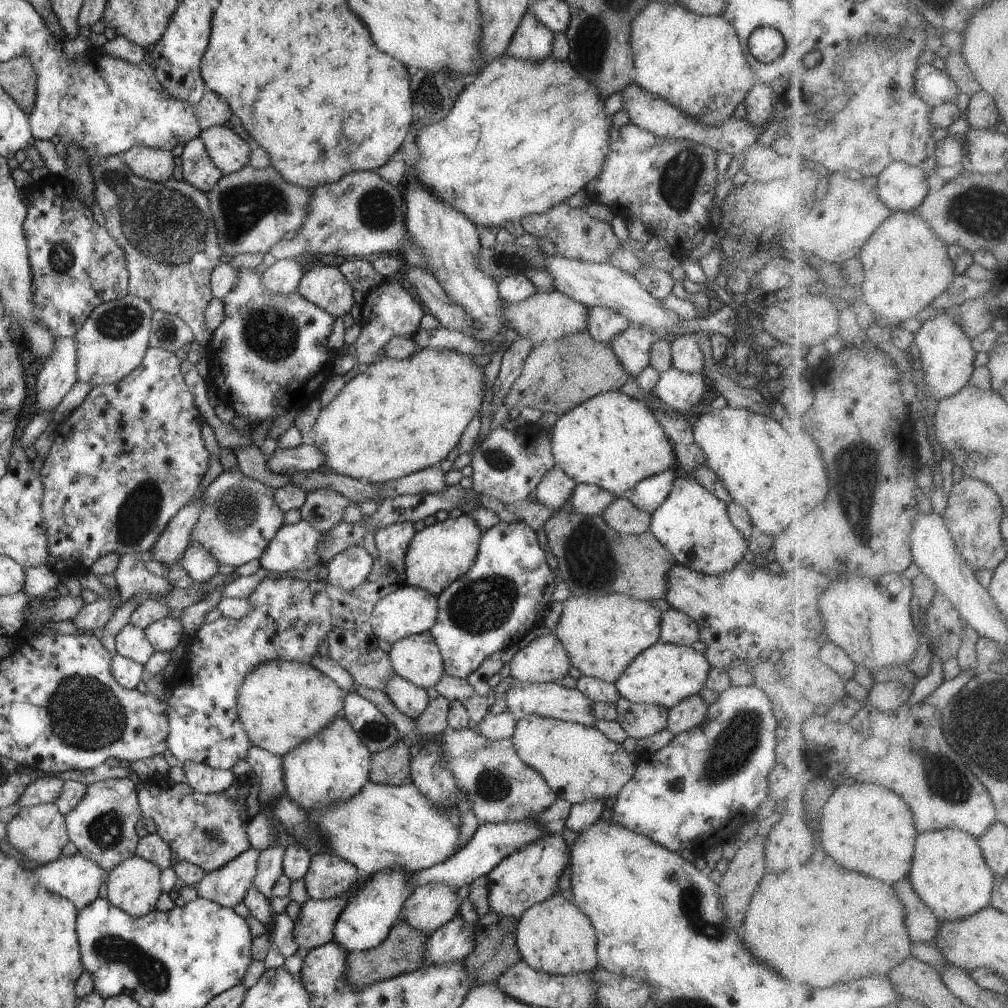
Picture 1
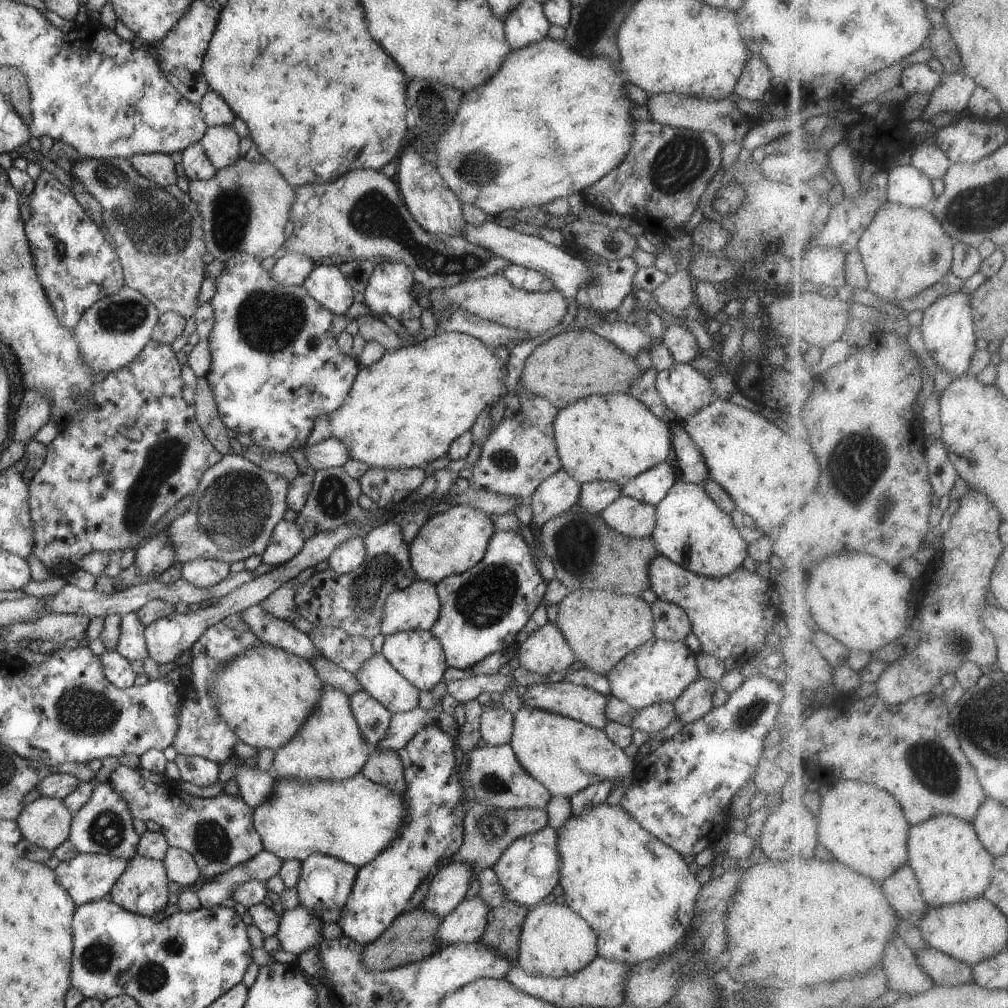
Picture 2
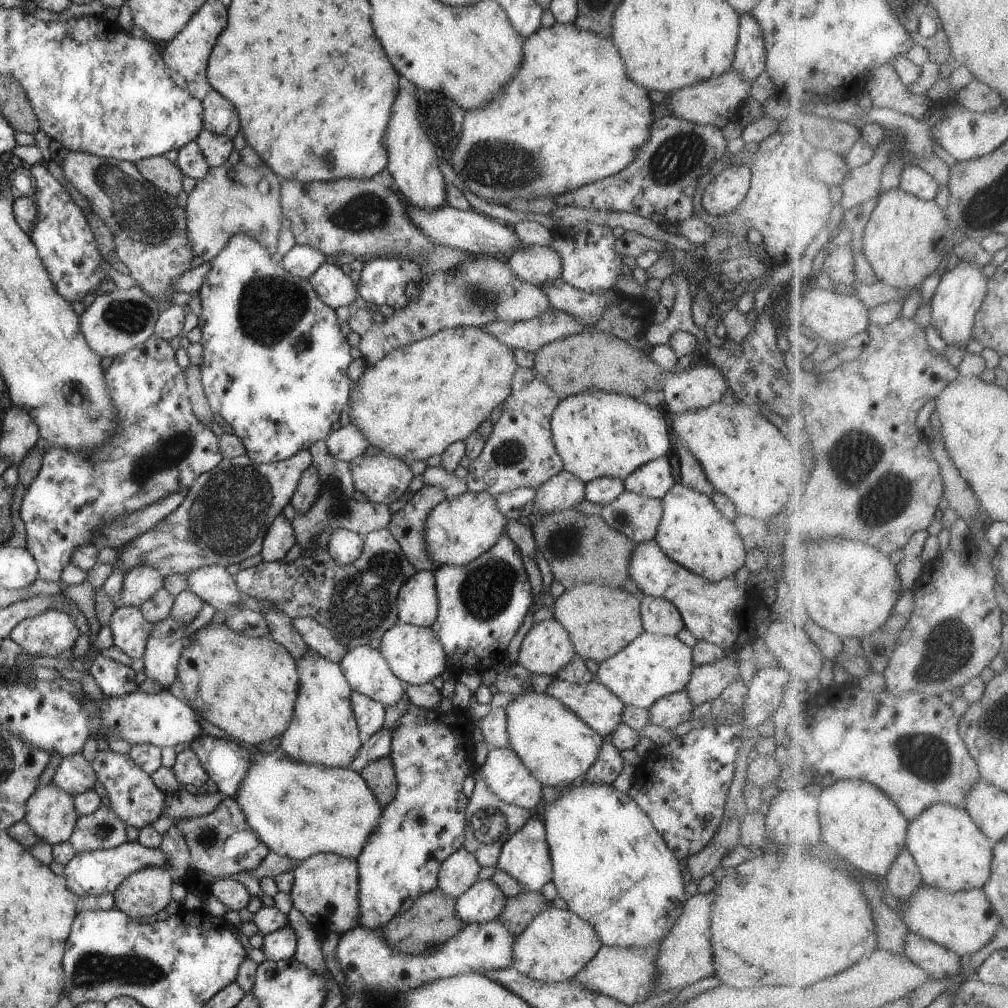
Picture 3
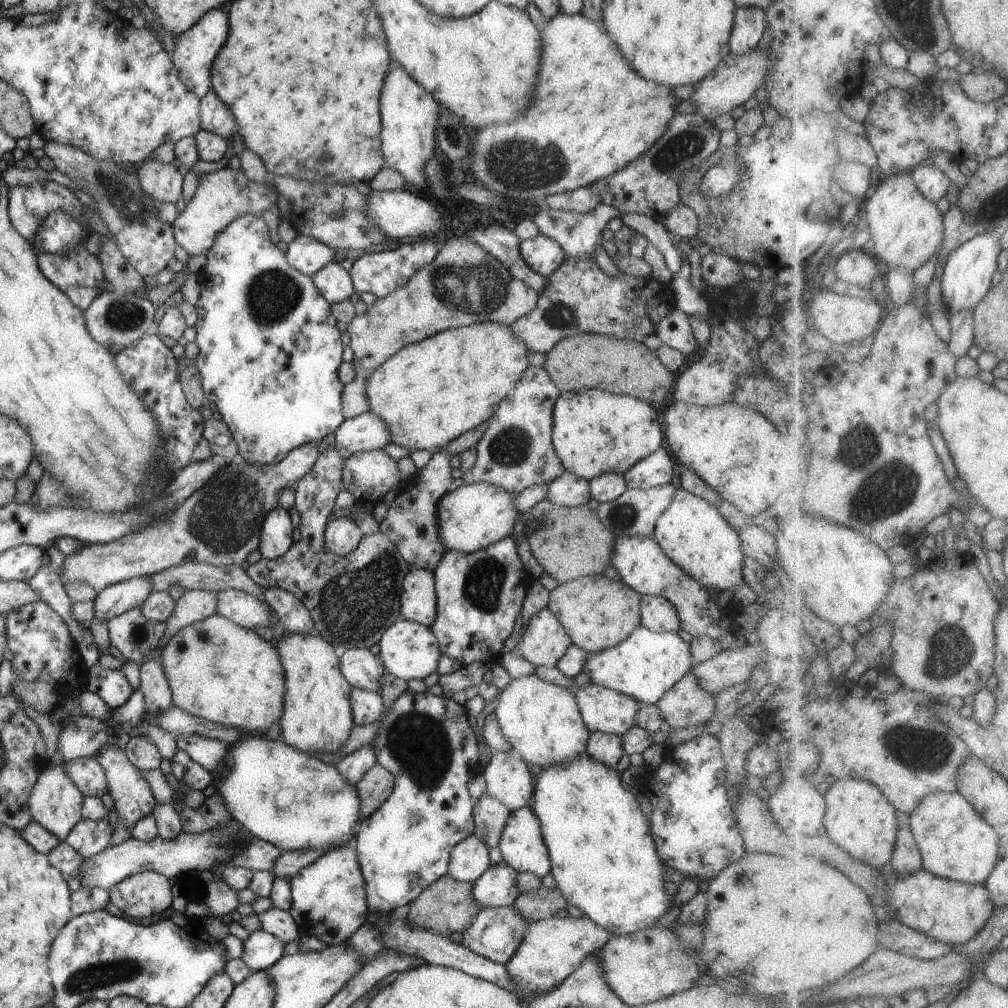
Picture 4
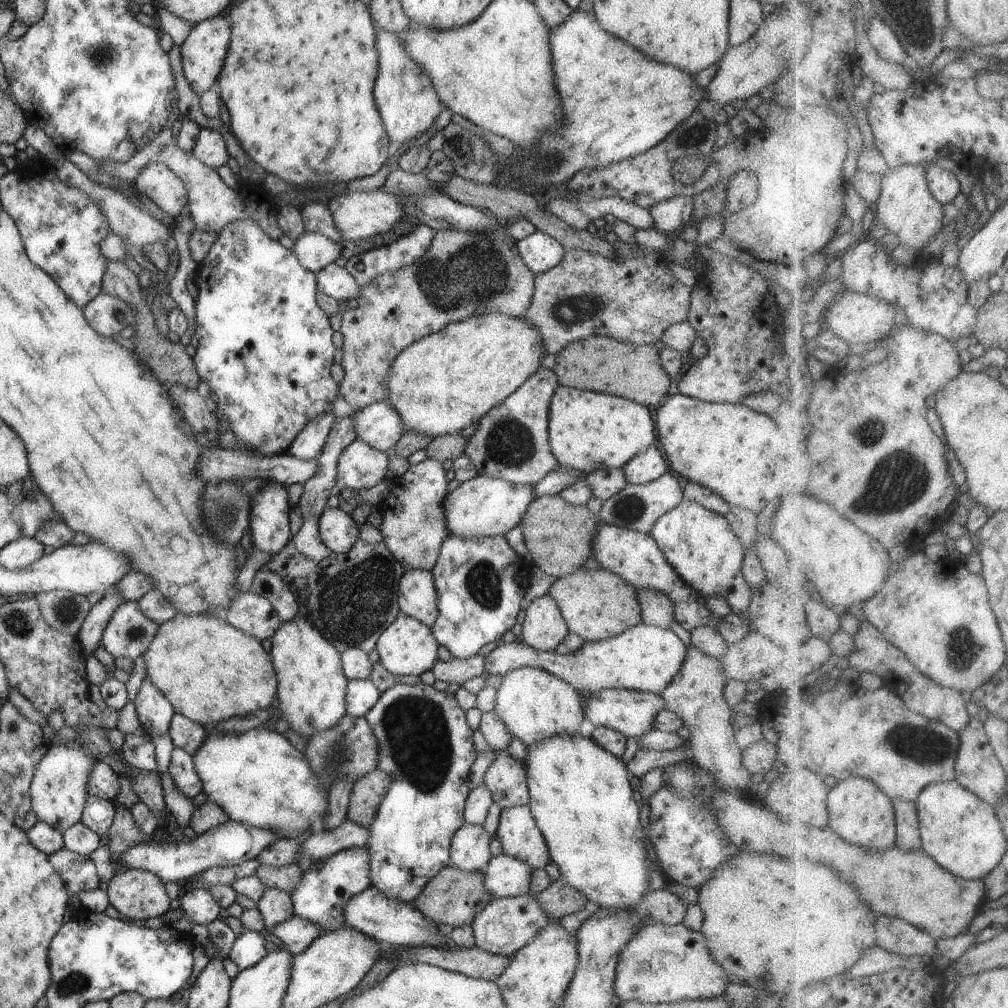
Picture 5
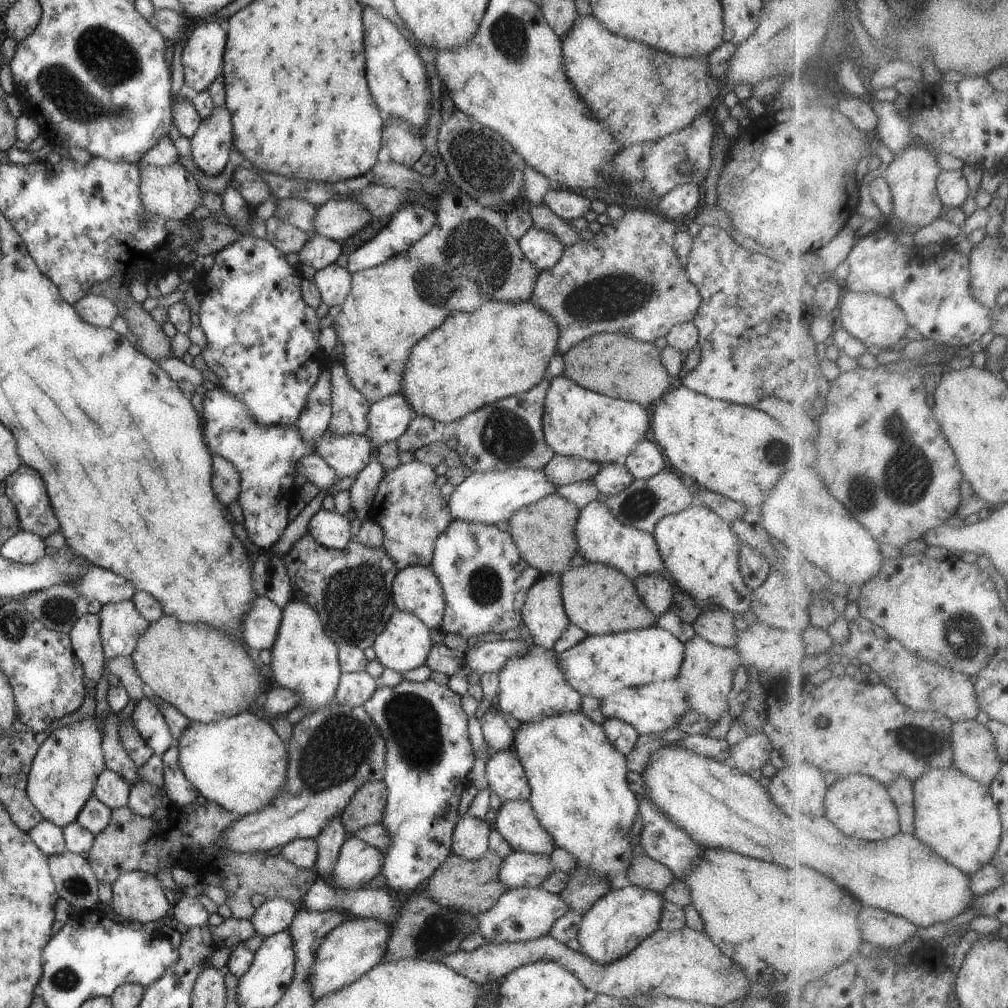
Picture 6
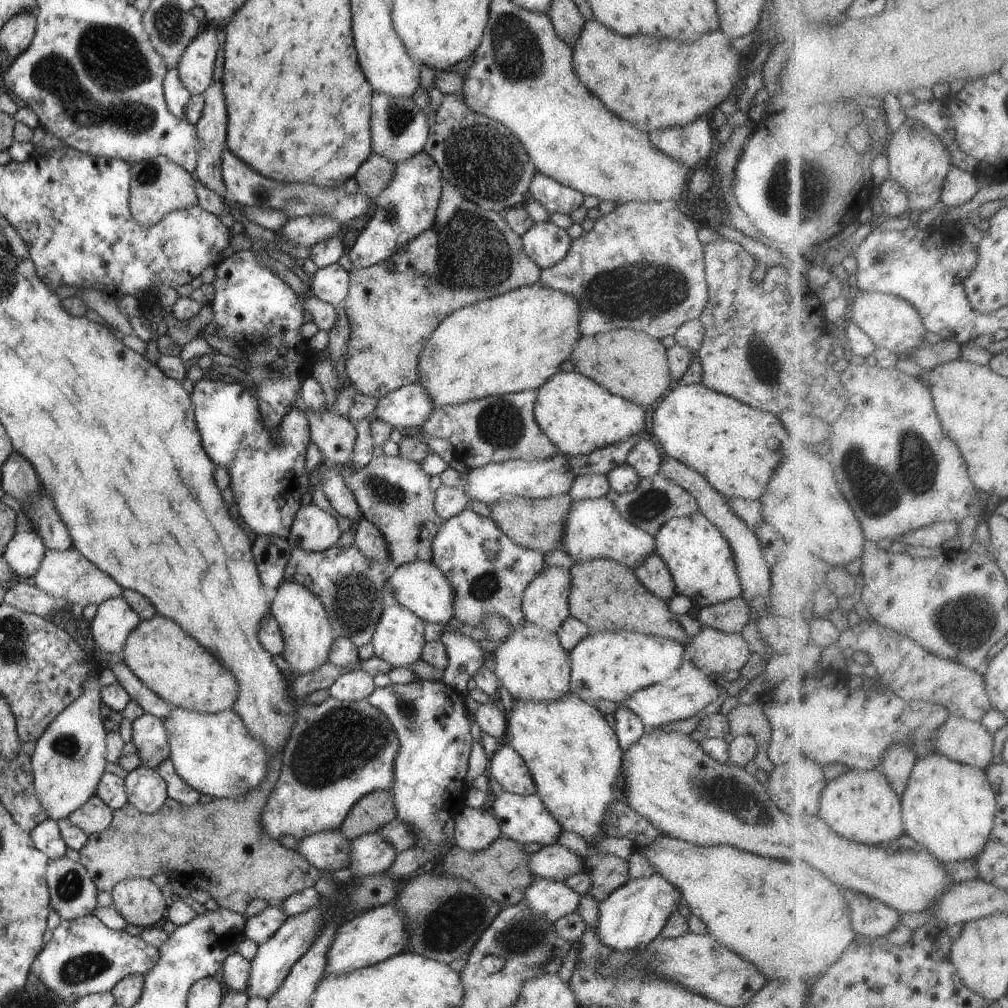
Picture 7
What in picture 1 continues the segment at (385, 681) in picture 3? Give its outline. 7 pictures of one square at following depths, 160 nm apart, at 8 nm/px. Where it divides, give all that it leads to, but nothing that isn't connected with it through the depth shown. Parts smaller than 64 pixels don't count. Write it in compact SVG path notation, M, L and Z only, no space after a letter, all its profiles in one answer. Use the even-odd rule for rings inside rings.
M396 674L386 682L385 693L394 706L412 720L416 720L422 712L426 712L426 707L430 702L424 688L420 688Z

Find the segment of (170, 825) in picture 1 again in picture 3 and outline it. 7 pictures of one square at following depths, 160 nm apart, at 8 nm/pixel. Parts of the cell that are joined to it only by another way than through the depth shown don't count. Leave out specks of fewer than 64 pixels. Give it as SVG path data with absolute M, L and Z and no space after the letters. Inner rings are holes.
M110 748L98 749L91 763L97 779L108 793L105 803L126 826L134 826L140 830L161 816L165 809L165 794L152 782L152 777L128 755L114 752ZM225 797L207 815L179 819L178 825L186 839L194 872L206 872L214 878L232 877L242 871L252 872L270 854L270 849L258 838L245 821L244 813L232 797Z

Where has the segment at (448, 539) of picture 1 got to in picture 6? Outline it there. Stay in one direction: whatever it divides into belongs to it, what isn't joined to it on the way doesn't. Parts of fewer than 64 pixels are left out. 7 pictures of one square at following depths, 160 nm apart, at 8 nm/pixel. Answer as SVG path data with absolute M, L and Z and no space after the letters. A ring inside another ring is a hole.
M511 468L504 471L469 472L449 496L448 508L453 519L496 525L506 521L519 508L528 506L549 494L556 493L557 486L548 480L544 469Z

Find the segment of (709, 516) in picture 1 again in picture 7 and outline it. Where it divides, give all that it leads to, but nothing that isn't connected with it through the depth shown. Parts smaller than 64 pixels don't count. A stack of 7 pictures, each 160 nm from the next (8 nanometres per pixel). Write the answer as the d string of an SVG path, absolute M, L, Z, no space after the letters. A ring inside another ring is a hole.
M702 513L667 520L655 534L655 552L664 560L674 583L675 595L684 594L702 608L741 596L742 587L725 536Z

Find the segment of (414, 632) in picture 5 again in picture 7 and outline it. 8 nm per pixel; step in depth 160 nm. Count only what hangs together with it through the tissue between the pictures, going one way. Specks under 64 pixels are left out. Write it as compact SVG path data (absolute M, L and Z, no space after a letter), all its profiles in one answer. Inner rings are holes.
M390 601L371 638L374 654L394 667L408 667L421 658L425 620Z

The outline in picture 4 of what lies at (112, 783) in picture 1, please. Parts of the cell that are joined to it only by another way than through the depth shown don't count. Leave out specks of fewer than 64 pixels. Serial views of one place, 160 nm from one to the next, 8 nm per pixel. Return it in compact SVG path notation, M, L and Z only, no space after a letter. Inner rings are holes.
M112 817L98 822L83 819L76 824L75 828L72 828L65 842L72 846L83 859L90 858L110 845L115 829L116 824Z

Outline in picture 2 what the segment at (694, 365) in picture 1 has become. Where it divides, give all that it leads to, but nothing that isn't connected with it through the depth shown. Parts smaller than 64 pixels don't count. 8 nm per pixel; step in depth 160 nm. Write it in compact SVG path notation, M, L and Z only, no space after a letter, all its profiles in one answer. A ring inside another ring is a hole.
M664 320L663 323L665 331L662 342L676 363L686 364L696 355L703 353L697 338L688 329L668 320Z

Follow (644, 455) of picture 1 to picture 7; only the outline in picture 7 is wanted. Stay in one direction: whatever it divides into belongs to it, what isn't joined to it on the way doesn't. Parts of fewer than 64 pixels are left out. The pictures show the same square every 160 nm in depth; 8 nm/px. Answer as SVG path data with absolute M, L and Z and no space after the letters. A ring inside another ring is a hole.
M576 370L558 371L535 391L534 420L559 452L567 457L590 454L640 433L644 428L644 408L608 392Z

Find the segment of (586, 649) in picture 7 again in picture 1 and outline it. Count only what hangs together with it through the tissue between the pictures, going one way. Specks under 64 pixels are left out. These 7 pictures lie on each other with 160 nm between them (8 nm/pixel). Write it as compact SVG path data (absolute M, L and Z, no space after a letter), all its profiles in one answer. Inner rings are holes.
M658 640L640 652L613 683L619 695L634 704L658 705L669 709L681 700L700 692L711 668L706 657L693 647Z

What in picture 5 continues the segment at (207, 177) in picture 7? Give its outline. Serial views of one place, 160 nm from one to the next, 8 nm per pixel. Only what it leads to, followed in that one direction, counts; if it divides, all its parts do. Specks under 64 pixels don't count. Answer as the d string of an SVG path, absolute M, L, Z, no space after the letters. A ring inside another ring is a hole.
M202 127L191 151L196 158L213 169L224 166L230 158L224 136L216 129Z

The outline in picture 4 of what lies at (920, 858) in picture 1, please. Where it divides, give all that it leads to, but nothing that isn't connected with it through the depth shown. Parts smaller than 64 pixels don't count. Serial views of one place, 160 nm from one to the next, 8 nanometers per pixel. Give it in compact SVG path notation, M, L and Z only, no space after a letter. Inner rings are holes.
M936 792L912 815L912 830L922 850L924 868L936 876L966 884L987 884L999 864L1001 836L960 792Z

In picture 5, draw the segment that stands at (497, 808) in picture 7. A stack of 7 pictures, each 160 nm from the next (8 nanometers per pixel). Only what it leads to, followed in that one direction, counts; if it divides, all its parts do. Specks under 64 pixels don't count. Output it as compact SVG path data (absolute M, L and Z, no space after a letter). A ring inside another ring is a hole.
M527 804L501 809L495 833L504 854L520 859L533 869L544 869L551 860L545 838Z

